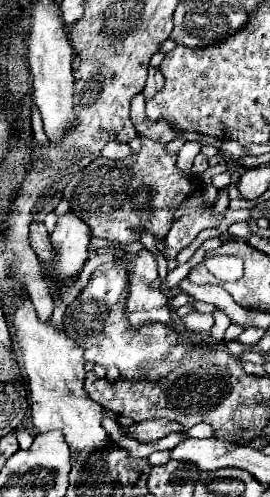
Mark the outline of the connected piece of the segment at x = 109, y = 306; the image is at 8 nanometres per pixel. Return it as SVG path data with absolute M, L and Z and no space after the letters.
M118 262L116 268L96 272L86 288L76 296L76 300L66 306L64 332L80 342L80 346L84 348L84 358L94 364L102 364L106 368L118 366L120 372L128 378L136 378L140 374L140 366L148 364L150 376L160 378L174 368L172 362L166 362L166 354L178 340L178 334L164 324L150 324L142 328L130 326L124 314L126 282L128 272Z

